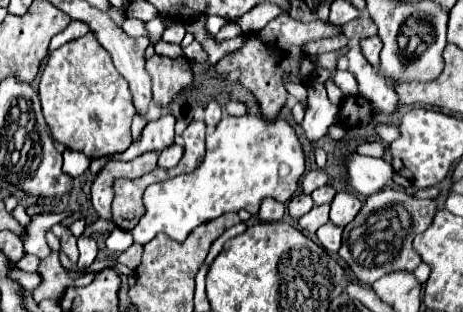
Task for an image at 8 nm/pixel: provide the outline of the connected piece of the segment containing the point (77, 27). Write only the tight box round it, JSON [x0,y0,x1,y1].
[49,21,87,51]

